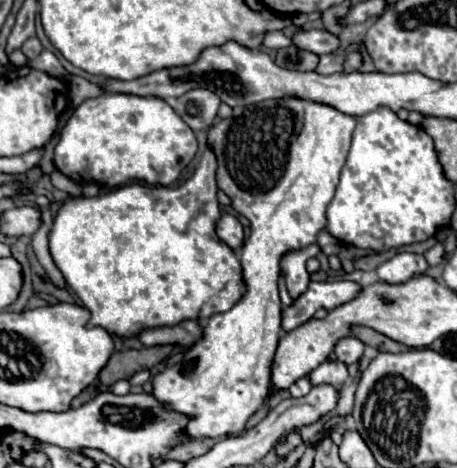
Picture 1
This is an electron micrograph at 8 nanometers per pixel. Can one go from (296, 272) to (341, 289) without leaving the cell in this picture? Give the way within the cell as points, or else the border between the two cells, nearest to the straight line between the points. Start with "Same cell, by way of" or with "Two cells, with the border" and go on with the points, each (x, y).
Two cells, with the border (283, 307), (290, 306), (300, 294), (303, 294), (308, 289), (311, 282)

